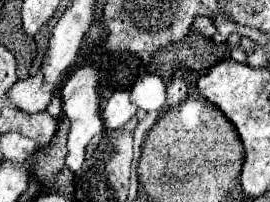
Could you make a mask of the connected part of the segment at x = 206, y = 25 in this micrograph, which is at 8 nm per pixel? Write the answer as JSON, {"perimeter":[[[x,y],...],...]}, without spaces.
{"perimeter":[[[197,16],[197,18],[193,20],[193,26],[195,26],[195,30],[201,32],[203,36],[213,36],[213,34],[215,34],[215,24],[213,24],[213,20],[207,18],[207,16]]]}

